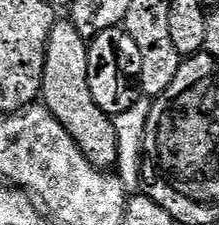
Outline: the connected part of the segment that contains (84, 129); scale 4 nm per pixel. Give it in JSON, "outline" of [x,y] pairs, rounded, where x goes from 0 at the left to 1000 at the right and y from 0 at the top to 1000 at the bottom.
{"outline":[[[260,89],[228,142],[228,196],[215,209],[215,333],[196,351],[192,440],[210,449],[205,471],[329,591],[397,698],[443,742],[502,751],[539,689],[553,693],[557,667],[516,524],[443,471],[420,431],[416,347],[420,280],[411,298],[402,209],[370,147],[329,98]]]}

